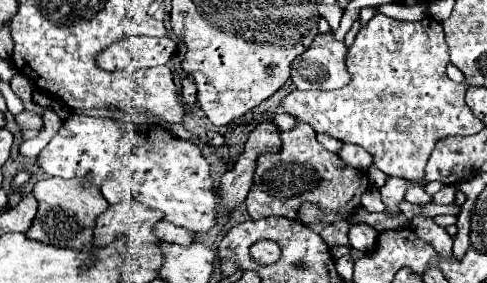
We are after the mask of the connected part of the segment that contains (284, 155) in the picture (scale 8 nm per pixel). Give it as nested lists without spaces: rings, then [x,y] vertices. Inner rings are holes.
[[[297,123],[295,129],[283,131],[283,147],[273,155],[263,155],[257,161],[255,183],[247,195],[247,211],[253,221],[263,217],[287,217],[297,219],[301,203],[313,201],[327,211],[327,221],[339,219],[337,213],[355,211],[361,195],[367,191],[367,173],[349,167],[337,153],[329,153],[319,141],[317,133],[307,123]]]

